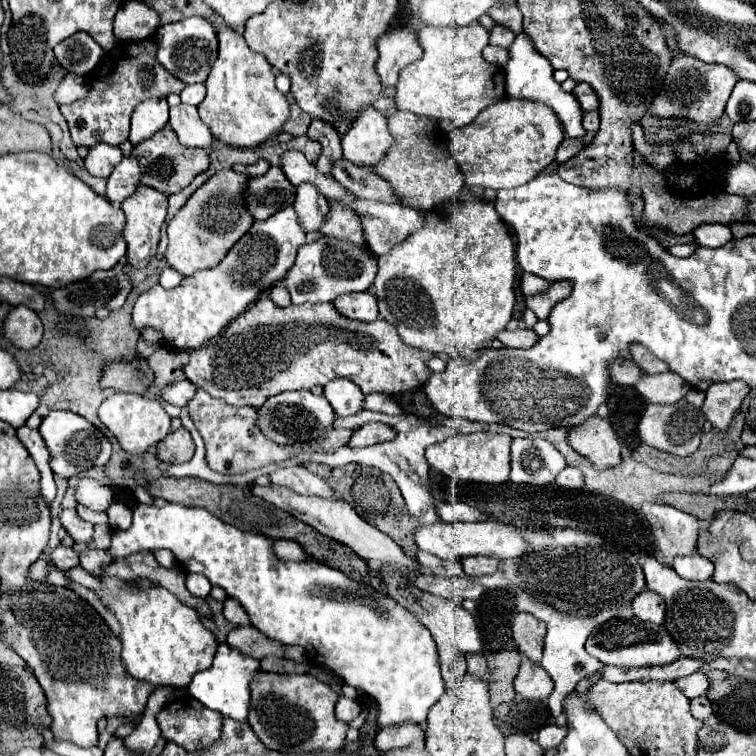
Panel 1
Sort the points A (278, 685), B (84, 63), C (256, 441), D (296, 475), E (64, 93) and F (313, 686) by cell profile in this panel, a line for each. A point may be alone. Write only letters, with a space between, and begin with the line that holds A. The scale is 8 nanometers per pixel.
A F
B
C
D
E

